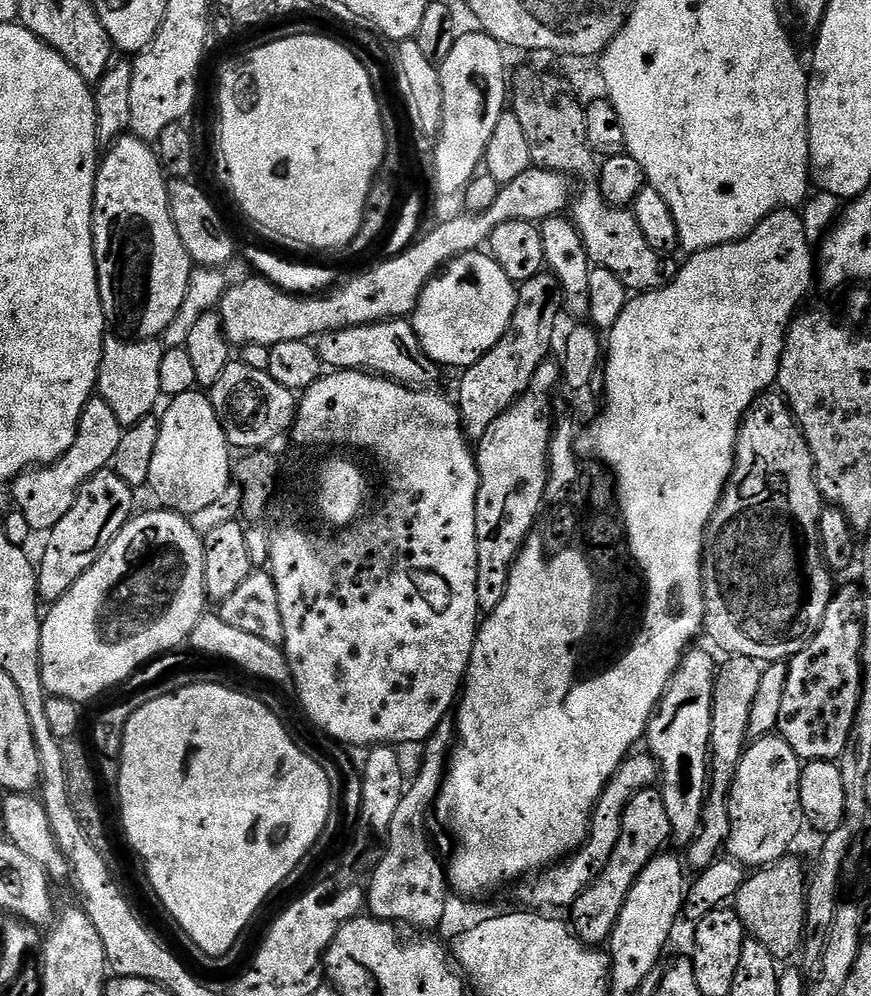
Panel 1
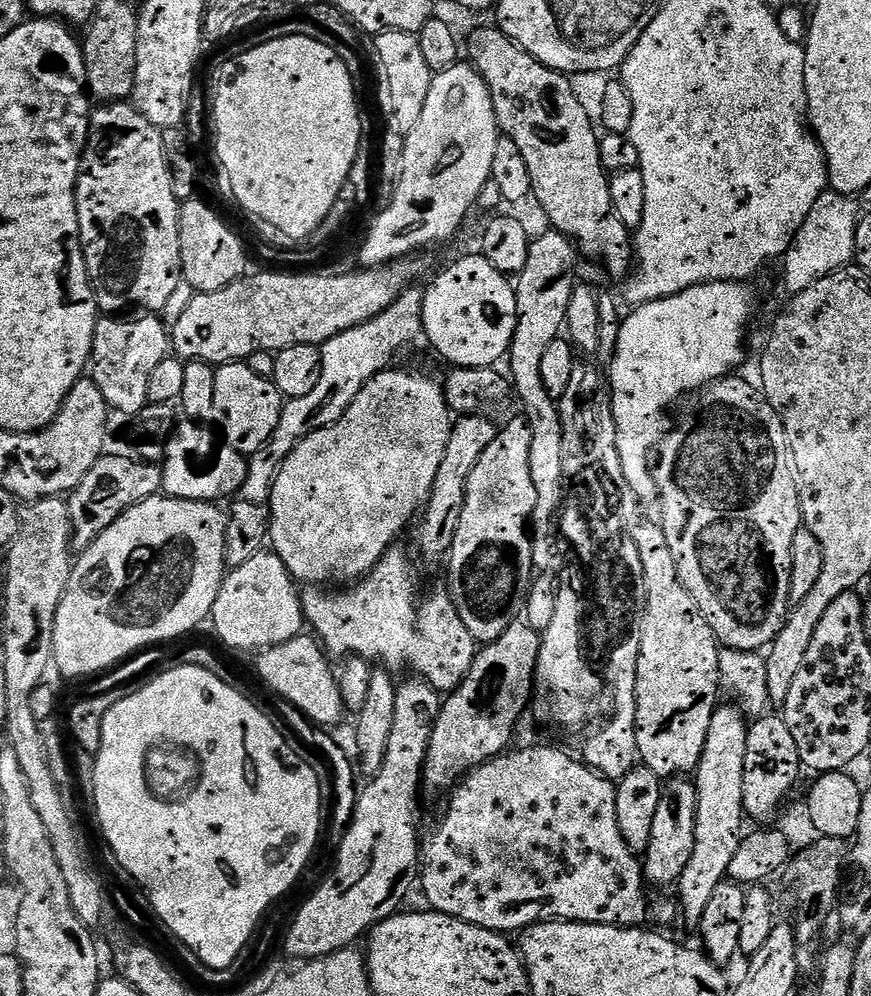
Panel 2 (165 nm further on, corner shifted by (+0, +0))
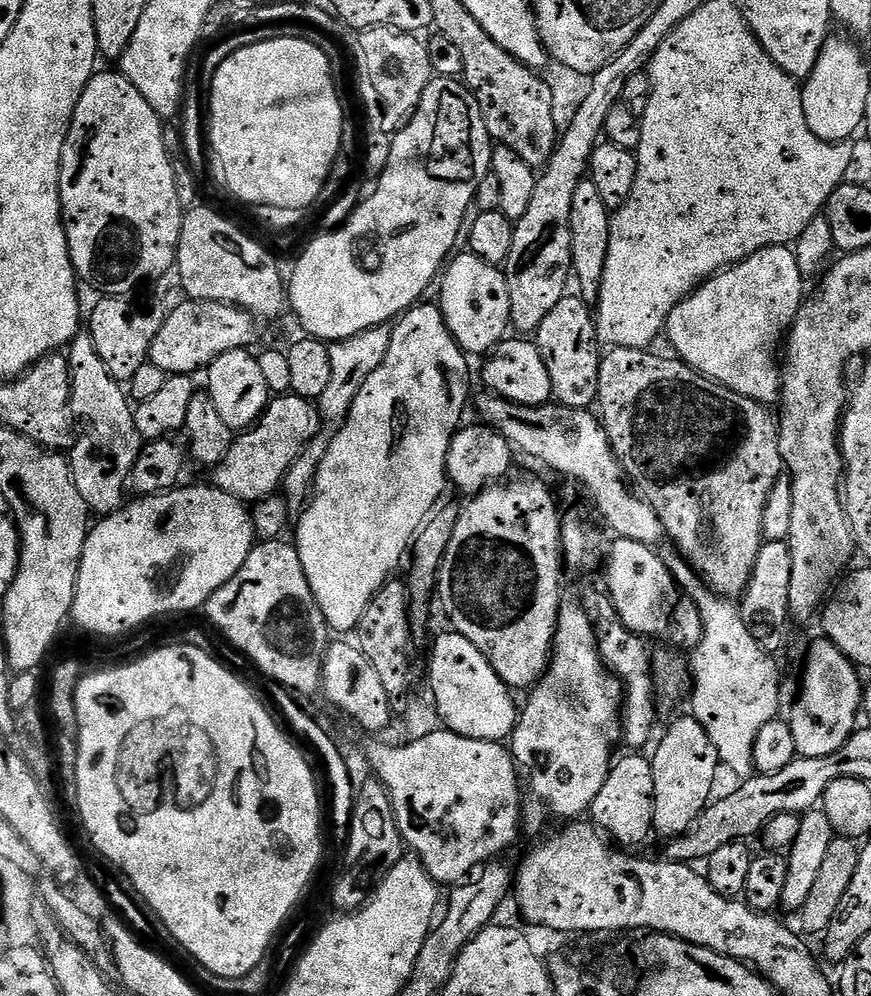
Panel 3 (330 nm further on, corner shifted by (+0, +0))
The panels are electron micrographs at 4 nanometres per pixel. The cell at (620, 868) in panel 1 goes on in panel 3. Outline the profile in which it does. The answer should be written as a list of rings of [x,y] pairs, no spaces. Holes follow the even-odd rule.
[[[628,754],[615,761],[608,771],[598,798],[594,798],[590,809],[591,819],[601,832],[607,834],[617,845],[640,844],[649,835],[653,835],[654,818],[654,770],[652,761],[644,754]]]

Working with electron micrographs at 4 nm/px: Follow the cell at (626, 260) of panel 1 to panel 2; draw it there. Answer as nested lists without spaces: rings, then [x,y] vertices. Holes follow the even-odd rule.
[[[499,27],[492,28],[476,28],[468,36],[468,44],[466,40],[466,56],[473,68],[479,72],[480,77],[486,82],[486,86],[490,90],[490,98],[494,106],[494,114],[496,115],[496,127],[503,135],[506,135],[515,142],[519,152],[522,153],[522,159],[526,161],[526,170],[530,170],[530,182],[532,183],[532,196],[534,200],[540,203],[540,208],[544,211],[544,216],[549,220],[551,227],[562,235],[571,238],[581,257],[589,256],[592,260],[597,260],[606,271],[612,276],[627,277],[634,268],[634,236],[626,226],[622,226],[622,222],[612,213],[612,203],[610,202],[610,186],[608,185],[610,176],[604,171],[602,162],[600,161],[600,136],[598,132],[592,129],[592,120],[588,117],[588,112],[584,109],[582,101],[576,97],[576,92],[572,89],[572,84],[567,75],[562,72],[556,72],[553,68],[547,68],[542,62],[538,62],[538,58],[531,56],[526,50],[522,50],[522,46],[518,46]]]

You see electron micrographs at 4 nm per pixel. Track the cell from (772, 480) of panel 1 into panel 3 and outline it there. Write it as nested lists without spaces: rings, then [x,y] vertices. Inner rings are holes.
[[[613,348],[603,353],[600,361],[600,373],[598,374],[598,419],[603,424],[606,434],[608,435],[608,441],[610,446],[614,450],[614,454],[620,460],[620,465],[624,467],[624,472],[627,474],[628,479],[632,481],[633,485],[638,489],[641,496],[644,497],[645,501],[656,511],[658,519],[661,520],[661,524],[664,527],[665,537],[679,548],[680,552],[684,555],[685,559],[692,565],[692,567],[699,573],[701,579],[705,581],[718,595],[729,598],[740,598],[743,597],[744,592],[748,589],[748,583],[752,578],[752,571],[754,570],[756,559],[760,554],[760,547],[764,545],[766,539],[766,533],[764,533],[764,511],[768,508],[768,495],[776,488],[776,483],[780,480],[780,472],[785,471],[784,459],[780,453],[780,426],[775,415],[772,416],[765,405],[754,402],[750,398],[746,398],[742,394],[738,394],[734,390],[730,390],[726,386],[722,386],[717,380],[710,380],[704,376],[701,372],[696,372],[685,364],[683,360],[679,358],[673,358],[671,355],[668,356],[655,356],[655,351],[645,350],[642,348]]]

